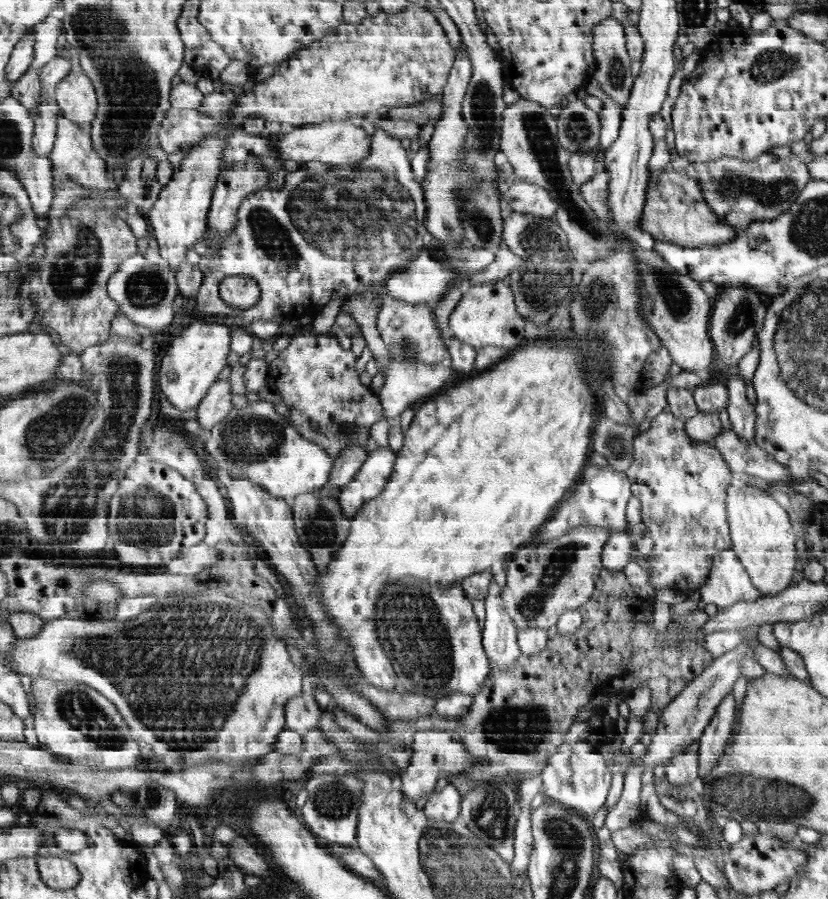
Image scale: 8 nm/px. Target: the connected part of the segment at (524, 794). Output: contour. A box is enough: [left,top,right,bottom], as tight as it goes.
[513,776,541,876]

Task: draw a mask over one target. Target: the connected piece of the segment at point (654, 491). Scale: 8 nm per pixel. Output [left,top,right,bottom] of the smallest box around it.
[627,412,731,594]

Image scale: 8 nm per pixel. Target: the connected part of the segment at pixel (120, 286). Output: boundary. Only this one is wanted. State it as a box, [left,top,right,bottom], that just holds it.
[109,252,181,334]

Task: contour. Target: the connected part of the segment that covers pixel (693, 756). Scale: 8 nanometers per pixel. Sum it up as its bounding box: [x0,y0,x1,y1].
[663,738,699,786]

